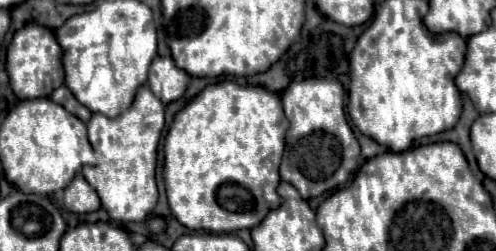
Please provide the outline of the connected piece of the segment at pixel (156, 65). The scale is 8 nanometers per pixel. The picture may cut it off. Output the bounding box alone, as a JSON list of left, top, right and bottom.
[149,56,191,104]

